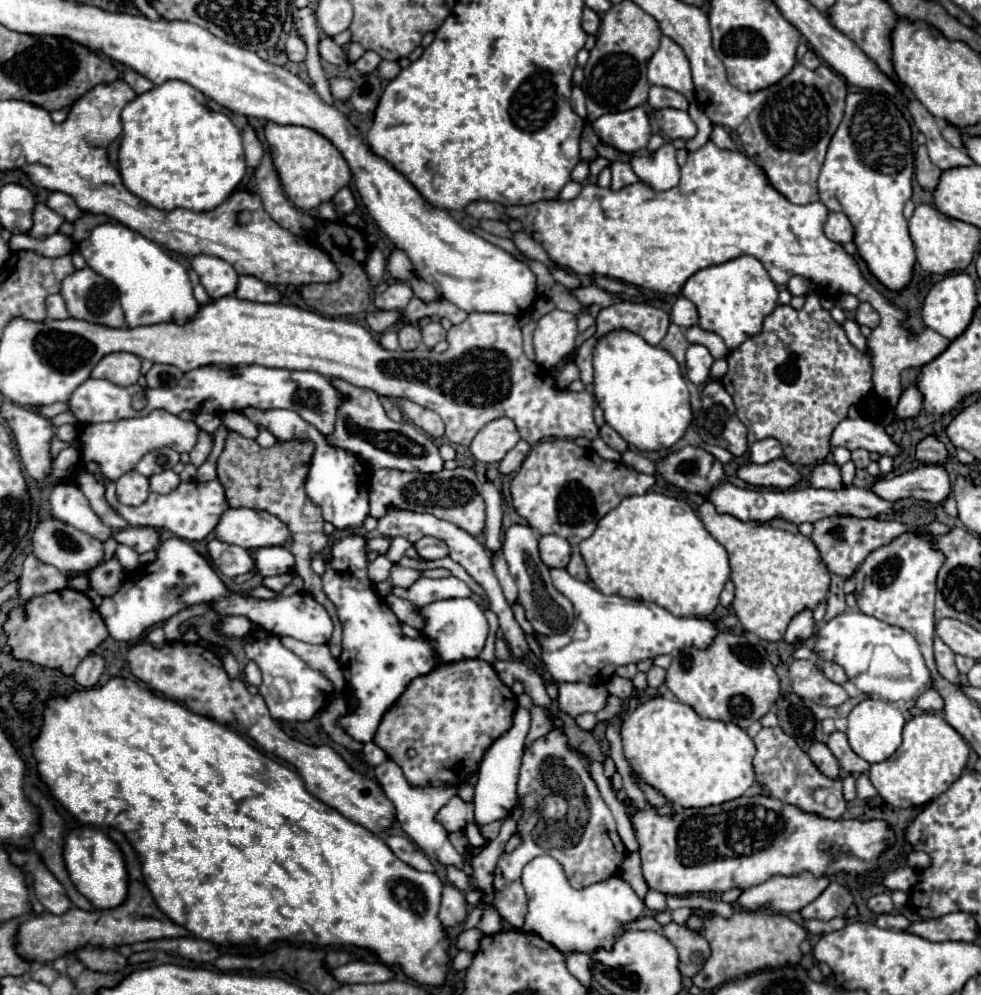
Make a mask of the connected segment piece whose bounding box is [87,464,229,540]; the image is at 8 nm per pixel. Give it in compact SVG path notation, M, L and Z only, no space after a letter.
M89 464L87 470L91 474L95 474L95 478L99 482L105 484L107 492L107 502L131 524L131 526L149 526L149 528L157 528L157 530L169 530L173 532L175 536L183 538L183 540L205 540L213 530L215 526L219 524L223 512L229 508L227 506L227 500L225 500L225 490L219 482L219 478L211 480L211 482L181 482L177 490L173 490L171 494L155 494L151 492L149 497L141 506L123 506L117 502L115 498L116 486L113 482L105 482L97 470L97 466Z

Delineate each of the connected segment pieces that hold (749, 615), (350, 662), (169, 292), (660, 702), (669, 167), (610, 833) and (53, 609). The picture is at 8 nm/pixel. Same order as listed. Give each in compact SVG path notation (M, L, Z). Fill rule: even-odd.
M705 502L699 508L699 518L703 520L709 534L727 550L729 564L731 564L731 580L735 584L735 600L733 610L743 624L745 632L753 632L757 638L767 642L779 642L787 630L787 624L791 618L803 610L815 610L819 602L827 598L827 590L831 584L831 574L825 570L825 564L821 562L819 550L813 546L813 542L799 534L793 523L781 518L775 518L771 522L741 522L729 514L715 512L711 502Z
M347 536L333 546L333 556L327 562L327 572L321 576L323 592L335 604L343 627L342 657L346 659L345 679L359 706L339 718L339 725L359 742L369 742L381 718L405 692L411 680L429 674L435 668L433 646L425 638L411 640L401 632L399 618L391 612L385 598L377 596L373 582L367 576L365 538Z
M105 222L93 228L91 236L77 244L89 268L97 270L101 276L109 278L119 294L125 320L129 326L157 324L157 322L185 322L197 312L197 300L193 298L193 288L185 266L173 260L165 248L147 240L139 232L119 224Z
M663 696L637 706L621 726L623 754L635 772L683 808L705 808L743 796L755 782L755 744L737 724L701 718L691 706Z
M665 142L657 152L631 160L633 172L641 182L647 182L655 190L671 190L679 182L679 166L675 162L675 146Z
M551 718L551 726L553 730L537 738L523 754L517 782L517 804L523 806L523 814L515 828L521 844L511 852L503 852L493 872L495 906L503 922L513 928L521 928L525 922L527 896L521 884L521 870L533 858L541 854L555 856L571 886L585 888L615 874L627 856L615 818L603 802L589 768L571 750L561 718Z
M65 588L59 592L49 592L43 596L37 596L23 604L23 608L15 608L9 612L9 620L5 624L7 632L7 644L13 648L13 656L19 660L31 660L33 664L41 664L45 668L59 668L63 674L73 674L77 664L89 656L101 642L107 638L107 628L103 624L103 618L99 616L93 602L79 590Z

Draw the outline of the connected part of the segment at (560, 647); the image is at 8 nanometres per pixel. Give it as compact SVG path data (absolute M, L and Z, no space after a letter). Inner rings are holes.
M553 568L551 580L553 586L557 586L557 590L561 590L561 594L573 602L577 616L565 634L549 638L537 636L541 644L541 658L557 682L603 684L623 664L671 654L673 650L681 650L685 646L705 648L719 632L713 622L705 618L675 618L653 602L607 596L587 582L573 578L567 570ZM581 630L585 630L585 634L577 636Z

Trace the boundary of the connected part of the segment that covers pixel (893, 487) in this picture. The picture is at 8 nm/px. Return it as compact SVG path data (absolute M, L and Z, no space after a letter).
M921 464L917 470L895 476L891 480L879 478L871 490L889 502L917 498L941 504L953 494L953 482L949 480L949 472L943 464Z

